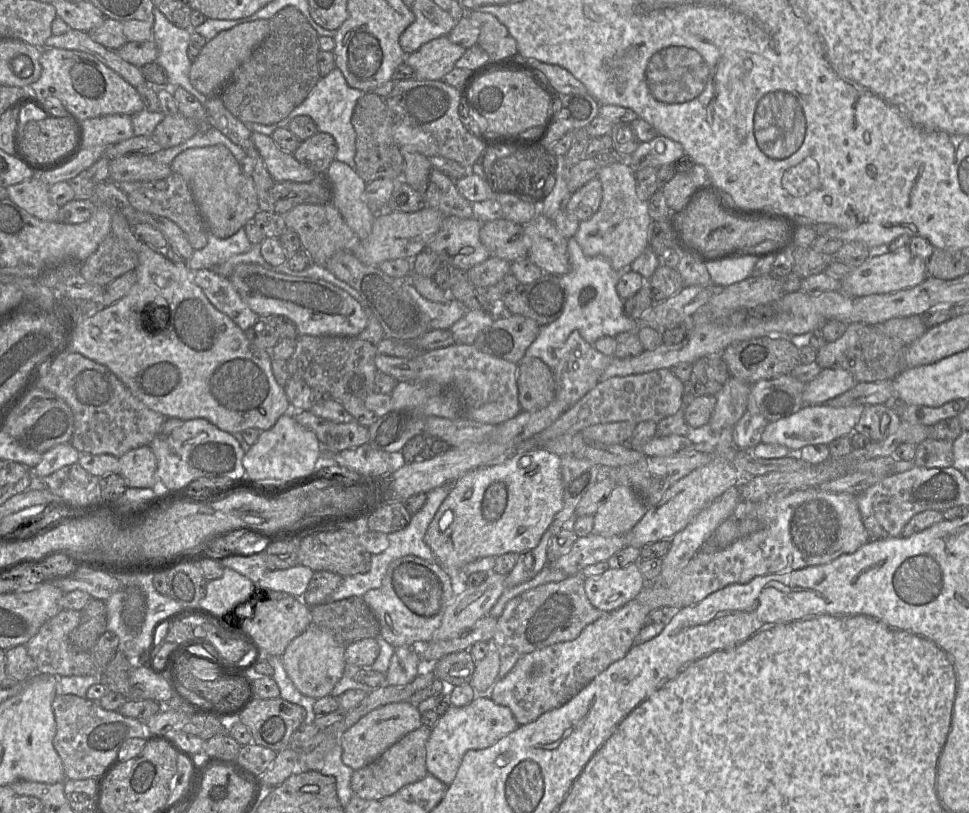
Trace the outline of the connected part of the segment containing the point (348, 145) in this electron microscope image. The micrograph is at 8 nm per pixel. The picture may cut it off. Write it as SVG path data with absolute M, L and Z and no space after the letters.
M335 67L328 75L319 79L308 97L292 110L286 118L271 125L253 123L249 125L249 129L251 132L271 136L276 129L288 127L290 121L296 116L307 115L316 123L319 132L330 134L336 141L337 152L335 159L355 169L356 133L351 123L351 117L358 99L364 94L361 90L350 87L341 70Z

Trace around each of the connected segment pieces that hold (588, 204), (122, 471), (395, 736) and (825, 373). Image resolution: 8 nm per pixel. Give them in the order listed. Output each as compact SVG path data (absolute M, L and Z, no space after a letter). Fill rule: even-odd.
M593 178L571 194L566 210L579 221L590 219L599 209L602 201L602 183Z
M149 446L128 451L119 458L119 465L119 474L124 478L127 487L159 487L157 459Z
M409 701L394 702L378 707L342 734L340 744L343 763L354 771L359 770L372 763L389 747L421 725L421 713L417 705Z
M826 368L805 384L802 400L804 405L825 404L856 385L854 377L841 368Z

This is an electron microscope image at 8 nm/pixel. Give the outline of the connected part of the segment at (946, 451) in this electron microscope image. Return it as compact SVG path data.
M928 438L917 445L913 463L917 467L947 468L953 466L953 442Z

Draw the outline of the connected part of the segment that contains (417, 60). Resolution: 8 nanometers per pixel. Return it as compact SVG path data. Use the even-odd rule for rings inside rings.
M441 36L407 54L405 63L414 70L415 79L443 80L465 51L466 48L453 43L448 36Z

